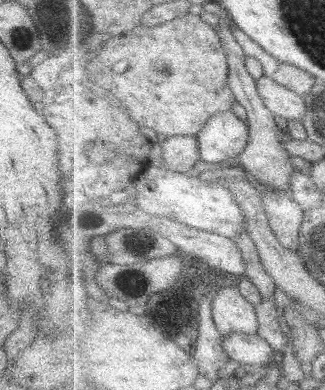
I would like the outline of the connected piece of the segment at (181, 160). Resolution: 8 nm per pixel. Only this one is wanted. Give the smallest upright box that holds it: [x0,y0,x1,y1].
[166,136,202,172]

